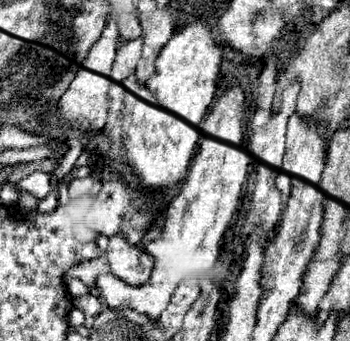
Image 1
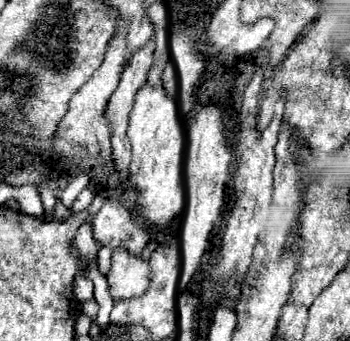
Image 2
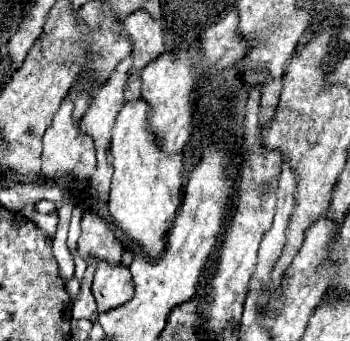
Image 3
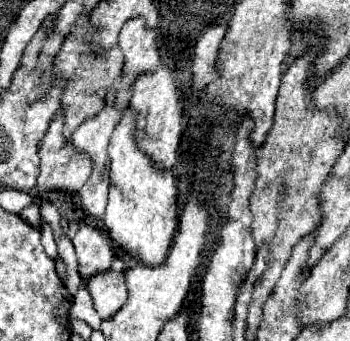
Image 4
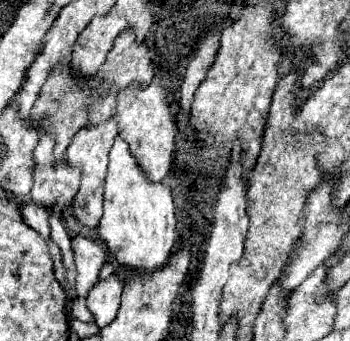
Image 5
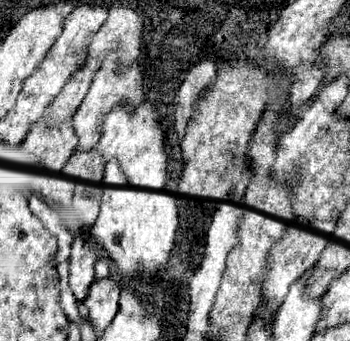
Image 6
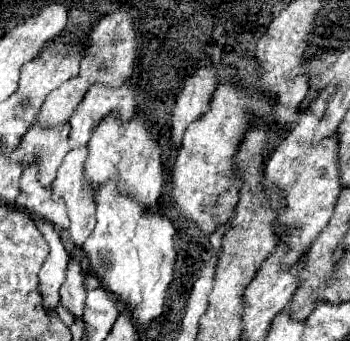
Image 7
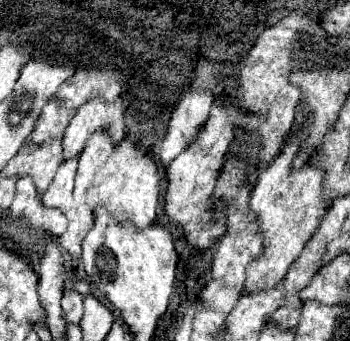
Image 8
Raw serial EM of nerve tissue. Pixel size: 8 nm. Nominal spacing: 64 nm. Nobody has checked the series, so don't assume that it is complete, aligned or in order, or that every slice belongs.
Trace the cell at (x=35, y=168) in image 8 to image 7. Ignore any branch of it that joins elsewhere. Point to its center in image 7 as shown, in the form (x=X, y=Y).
(x=49, y=145)

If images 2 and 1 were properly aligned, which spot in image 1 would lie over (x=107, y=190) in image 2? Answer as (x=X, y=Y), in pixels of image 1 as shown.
(x=96, y=184)

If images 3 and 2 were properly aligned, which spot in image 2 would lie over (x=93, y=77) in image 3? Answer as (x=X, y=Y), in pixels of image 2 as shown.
(x=106, y=77)

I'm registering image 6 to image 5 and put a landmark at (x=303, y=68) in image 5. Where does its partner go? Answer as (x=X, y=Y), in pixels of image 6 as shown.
(x=302, y=74)

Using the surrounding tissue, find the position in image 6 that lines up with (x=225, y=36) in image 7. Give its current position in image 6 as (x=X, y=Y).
(x=224, y=41)

